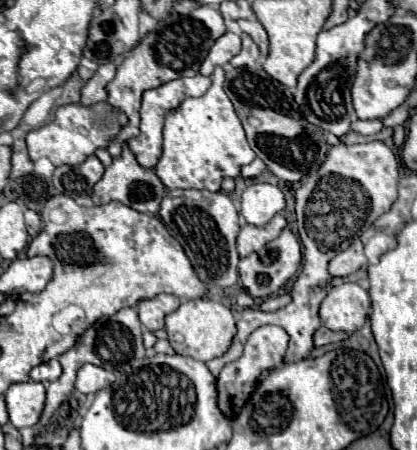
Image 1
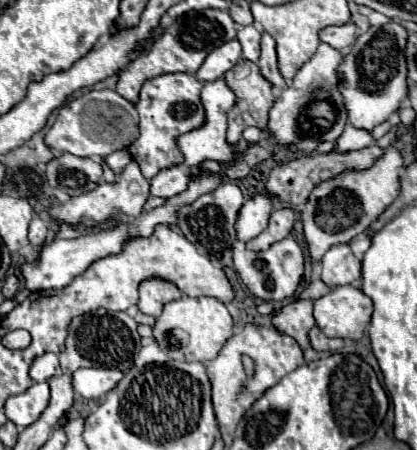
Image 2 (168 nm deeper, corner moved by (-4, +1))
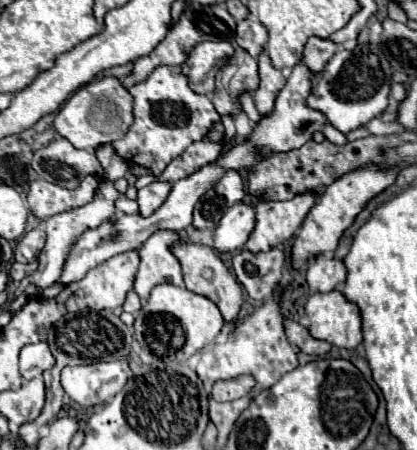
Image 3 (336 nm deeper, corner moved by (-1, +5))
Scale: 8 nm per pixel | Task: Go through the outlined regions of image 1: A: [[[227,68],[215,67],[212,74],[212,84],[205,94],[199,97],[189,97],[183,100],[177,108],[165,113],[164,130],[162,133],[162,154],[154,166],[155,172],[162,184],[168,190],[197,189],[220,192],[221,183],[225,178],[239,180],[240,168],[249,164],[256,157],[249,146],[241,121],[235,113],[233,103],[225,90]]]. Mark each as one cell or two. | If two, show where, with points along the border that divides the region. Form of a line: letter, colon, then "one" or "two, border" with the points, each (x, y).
A: one

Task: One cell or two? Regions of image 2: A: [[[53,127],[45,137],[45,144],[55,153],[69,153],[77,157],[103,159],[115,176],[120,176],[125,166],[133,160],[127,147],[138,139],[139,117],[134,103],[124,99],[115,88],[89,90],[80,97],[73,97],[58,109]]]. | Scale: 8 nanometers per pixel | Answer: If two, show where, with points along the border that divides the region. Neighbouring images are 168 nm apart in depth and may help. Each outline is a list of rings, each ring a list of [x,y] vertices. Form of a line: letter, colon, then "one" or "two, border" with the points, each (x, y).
A: two, border (126, 150), (115, 150), (100, 158)

